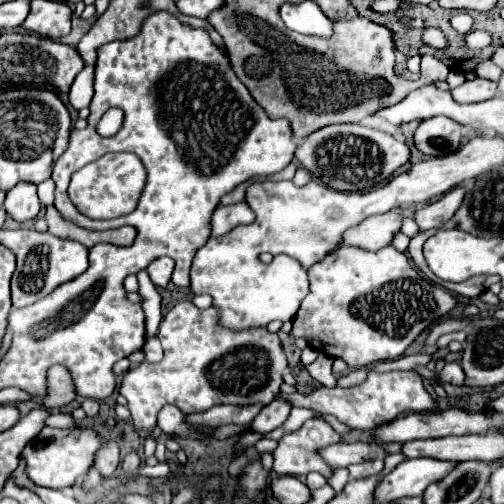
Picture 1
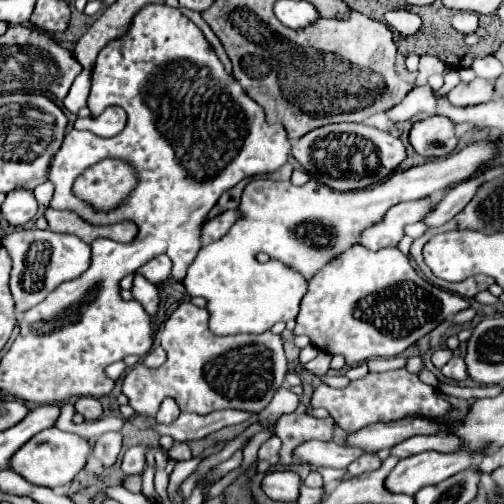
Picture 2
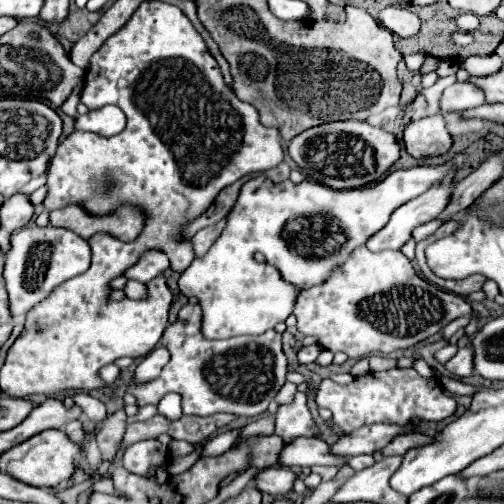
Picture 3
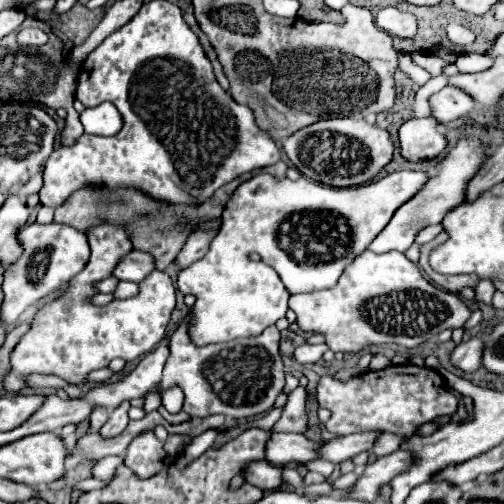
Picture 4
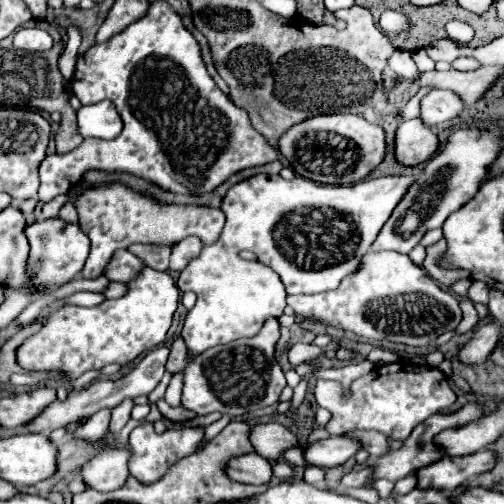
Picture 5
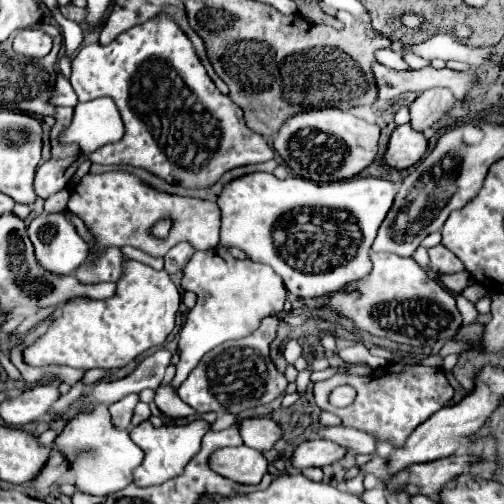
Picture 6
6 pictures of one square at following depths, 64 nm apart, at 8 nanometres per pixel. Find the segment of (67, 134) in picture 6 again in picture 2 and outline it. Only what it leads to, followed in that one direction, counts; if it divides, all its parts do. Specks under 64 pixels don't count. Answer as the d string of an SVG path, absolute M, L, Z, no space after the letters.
M120 106L106 108L98 118L78 118L74 122L76 130L90 130L98 136L116 136L126 124L126 112Z

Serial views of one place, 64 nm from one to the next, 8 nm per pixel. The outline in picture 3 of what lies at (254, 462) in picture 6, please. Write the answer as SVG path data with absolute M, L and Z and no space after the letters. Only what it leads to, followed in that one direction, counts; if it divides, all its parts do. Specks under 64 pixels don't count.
M272 466L272 468L260 470L256 474L256 478L252 480L252 484L260 492L266 492L266 494L270 494L274 498L280 498L280 496L286 496L286 494L292 492L294 480L296 480L296 474L290 468Z

